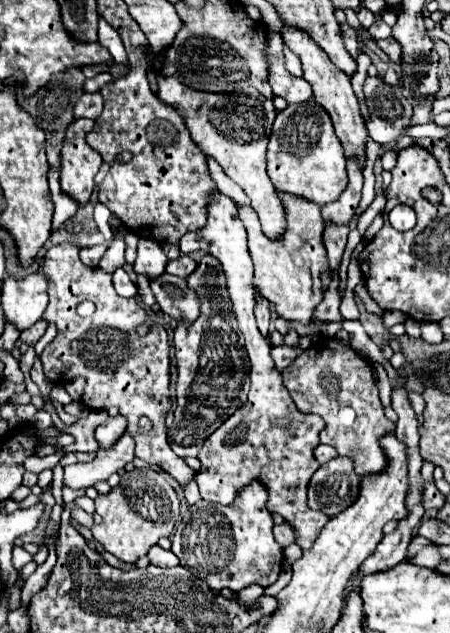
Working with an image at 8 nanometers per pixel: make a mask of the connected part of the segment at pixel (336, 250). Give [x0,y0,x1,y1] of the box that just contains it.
[323,225,349,271]

